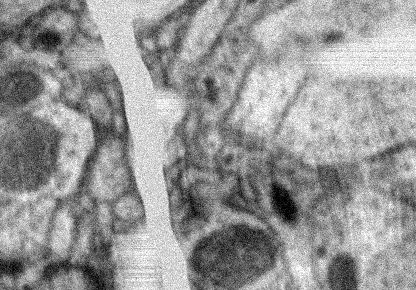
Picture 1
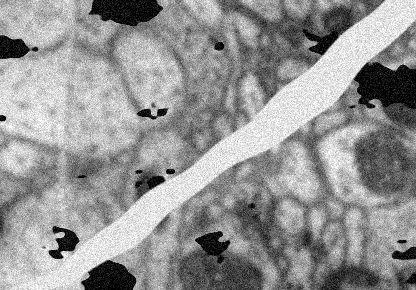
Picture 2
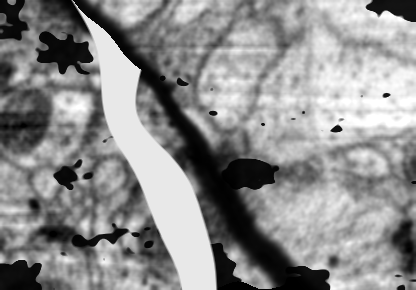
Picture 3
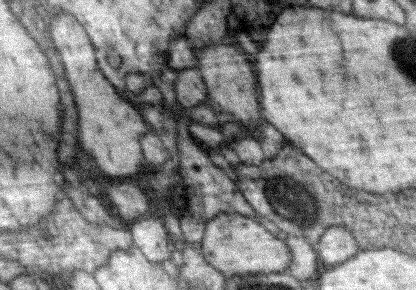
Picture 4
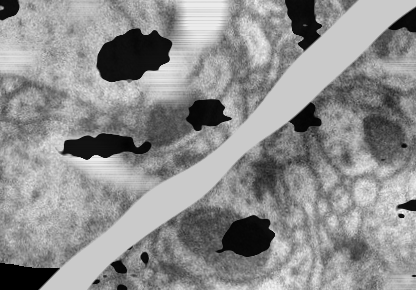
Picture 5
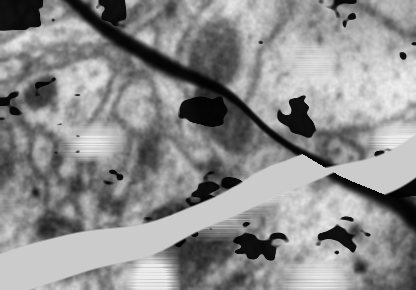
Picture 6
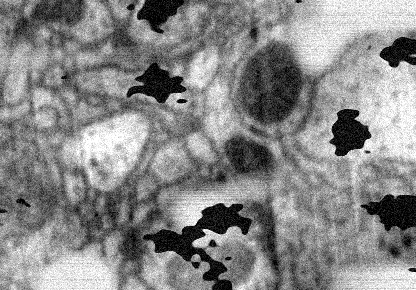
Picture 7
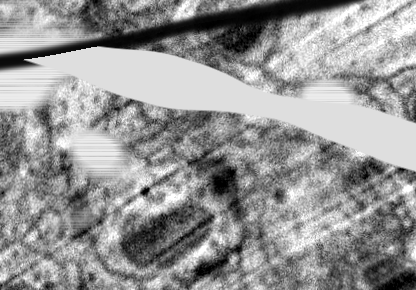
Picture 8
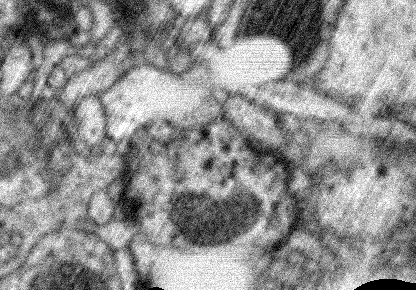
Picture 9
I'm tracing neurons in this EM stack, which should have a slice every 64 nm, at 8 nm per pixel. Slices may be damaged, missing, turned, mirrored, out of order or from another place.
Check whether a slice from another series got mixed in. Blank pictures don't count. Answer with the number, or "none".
4

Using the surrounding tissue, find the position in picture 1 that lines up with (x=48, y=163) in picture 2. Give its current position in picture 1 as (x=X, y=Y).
(x=379, y=167)

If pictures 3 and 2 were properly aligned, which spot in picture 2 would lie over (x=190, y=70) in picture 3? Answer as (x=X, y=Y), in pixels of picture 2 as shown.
(x=191, y=59)

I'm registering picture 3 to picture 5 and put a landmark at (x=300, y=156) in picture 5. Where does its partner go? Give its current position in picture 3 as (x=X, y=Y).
(x=110, y=147)

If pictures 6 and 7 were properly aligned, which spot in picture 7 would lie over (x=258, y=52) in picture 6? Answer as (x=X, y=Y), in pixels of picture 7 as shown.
(x=310, y=88)

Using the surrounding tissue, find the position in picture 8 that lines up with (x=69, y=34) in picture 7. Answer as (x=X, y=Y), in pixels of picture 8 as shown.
(x=41, y=7)

